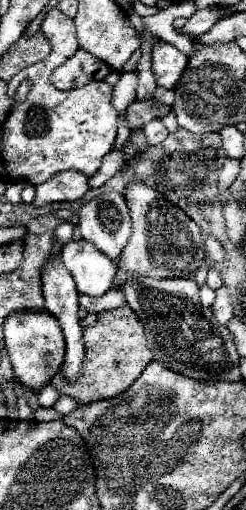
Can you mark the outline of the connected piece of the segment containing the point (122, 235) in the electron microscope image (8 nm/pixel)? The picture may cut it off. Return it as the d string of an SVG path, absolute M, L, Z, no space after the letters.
M104 192L78 210L78 228L84 240L96 244L108 258L118 260L130 238L130 210L118 192Z

